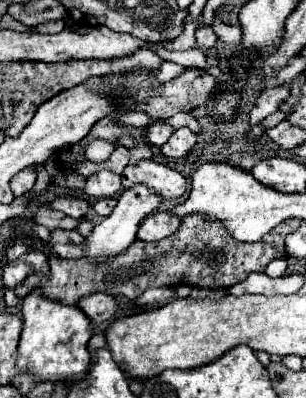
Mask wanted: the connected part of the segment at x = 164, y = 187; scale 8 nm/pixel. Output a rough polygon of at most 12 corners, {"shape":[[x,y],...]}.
{"shape":[[140,160],[122,172],[122,186],[144,184],[160,198],[186,192],[180,172],[154,160]]}

